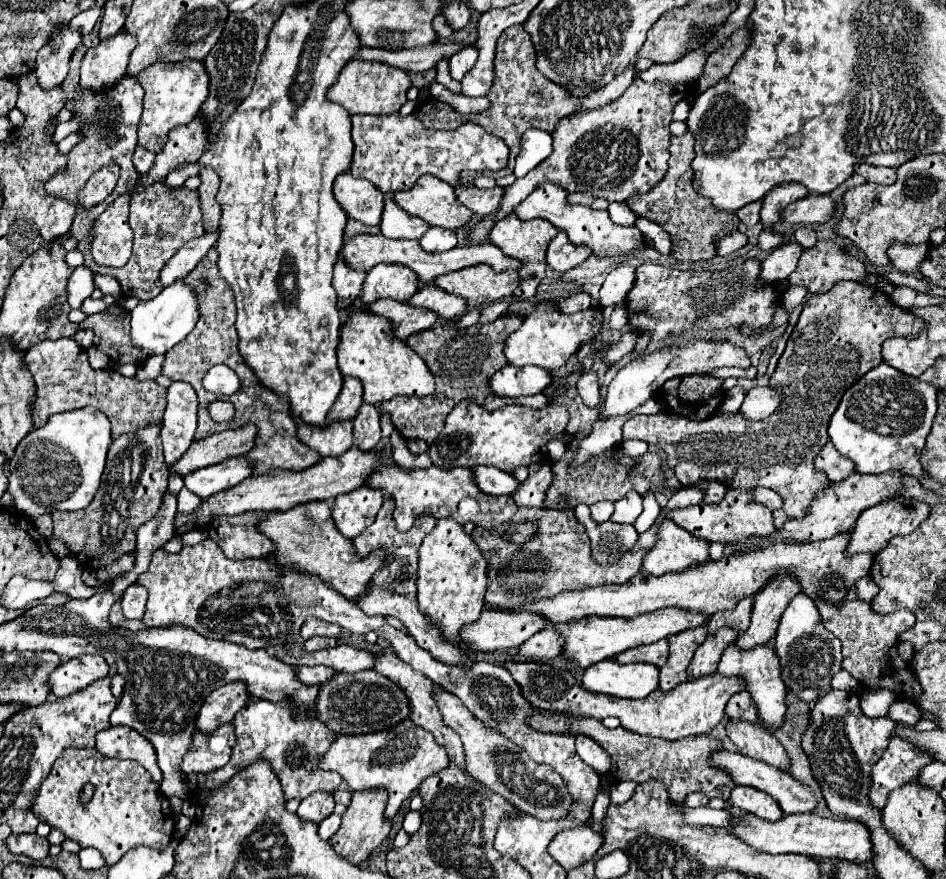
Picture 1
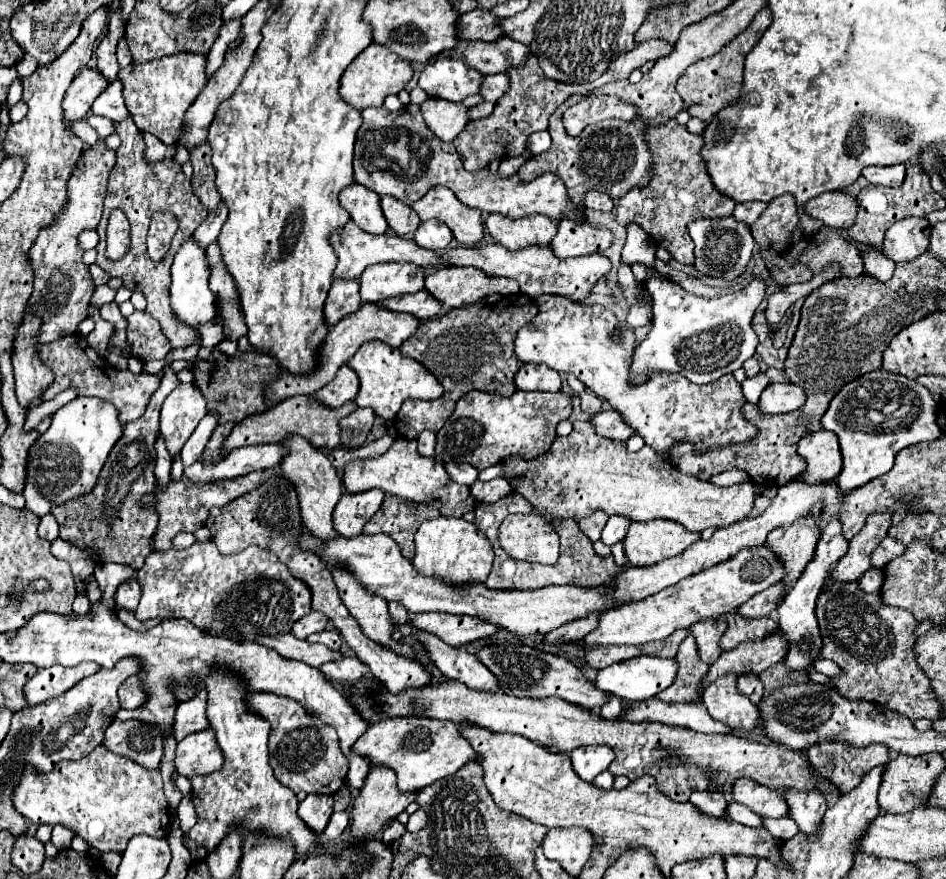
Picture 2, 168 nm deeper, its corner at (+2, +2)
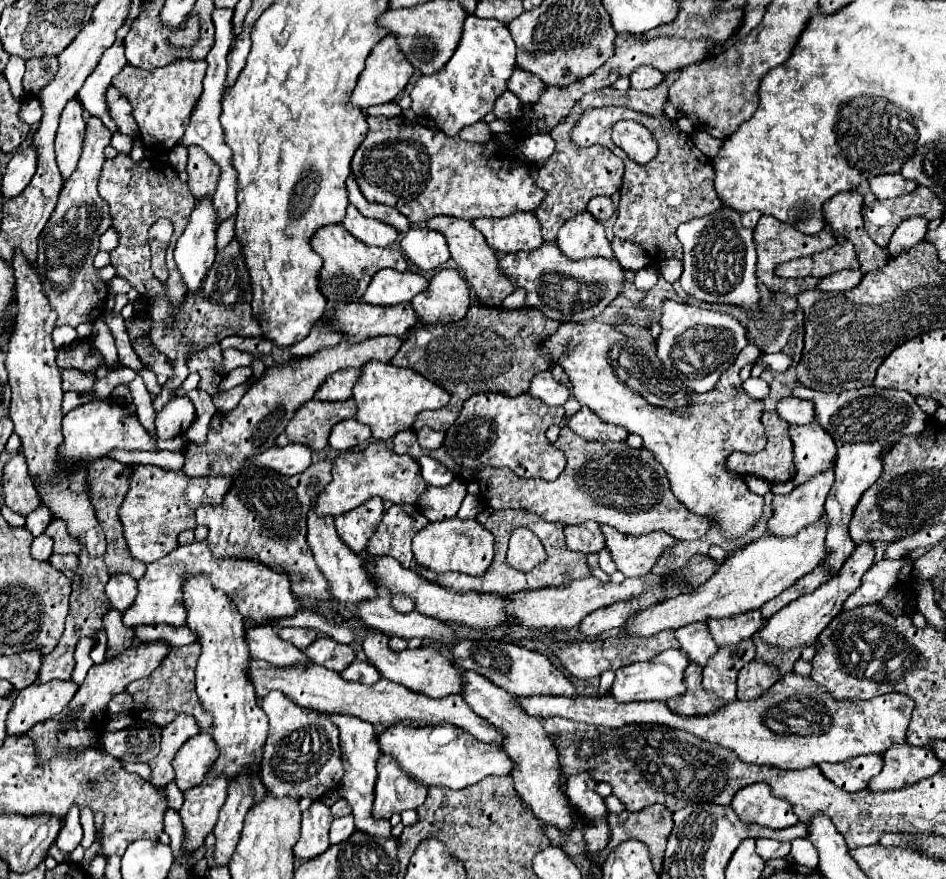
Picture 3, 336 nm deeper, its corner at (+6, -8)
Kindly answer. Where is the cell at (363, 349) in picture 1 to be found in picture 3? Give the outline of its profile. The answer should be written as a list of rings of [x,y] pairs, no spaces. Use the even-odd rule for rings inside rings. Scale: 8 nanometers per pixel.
[[[374,359],[362,367],[362,375],[354,385],[354,401],[358,405],[356,419],[372,429],[374,439],[382,441],[410,429],[416,413],[424,409],[440,409],[448,403],[448,399],[450,395],[442,387],[434,385],[416,371],[394,367],[392,363],[382,363]]]

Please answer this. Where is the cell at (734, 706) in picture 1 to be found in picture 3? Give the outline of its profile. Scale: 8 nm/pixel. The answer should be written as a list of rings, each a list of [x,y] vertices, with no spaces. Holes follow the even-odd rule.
[[[750,661],[738,673],[738,699],[750,701],[762,697],[778,681],[778,671],[758,661]]]

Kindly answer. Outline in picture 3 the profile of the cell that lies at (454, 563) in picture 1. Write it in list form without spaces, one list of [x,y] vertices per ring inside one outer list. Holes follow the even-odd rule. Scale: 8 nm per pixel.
[[[452,517],[428,523],[424,529],[420,529],[420,533],[412,539],[412,553],[418,567],[430,569],[434,573],[460,571],[466,575],[484,575],[494,557],[494,537],[474,519],[460,521],[458,517]]]

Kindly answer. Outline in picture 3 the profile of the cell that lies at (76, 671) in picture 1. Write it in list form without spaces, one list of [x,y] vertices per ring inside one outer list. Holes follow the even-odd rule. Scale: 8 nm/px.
[[[52,679],[48,683],[40,683],[40,685],[34,683],[18,691],[14,699],[14,707],[10,709],[10,717],[6,721],[8,735],[22,735],[38,721],[44,721],[60,713],[76,691],[78,685],[74,685],[72,679],[68,681]]]

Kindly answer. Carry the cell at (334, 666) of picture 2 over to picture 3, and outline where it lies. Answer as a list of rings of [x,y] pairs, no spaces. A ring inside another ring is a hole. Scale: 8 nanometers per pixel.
[[[366,661],[350,663],[344,671],[340,671],[340,675],[346,681],[356,681],[356,683],[364,683],[364,685],[372,685],[374,681],[380,679],[380,673]]]

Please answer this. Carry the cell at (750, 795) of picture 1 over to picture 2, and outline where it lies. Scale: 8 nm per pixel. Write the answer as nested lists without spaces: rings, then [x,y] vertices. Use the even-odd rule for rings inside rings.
[[[738,779],[734,783],[732,799],[740,805],[746,805],[750,811],[762,817],[786,817],[790,811],[786,807],[786,801],[778,791],[772,791],[752,779]]]

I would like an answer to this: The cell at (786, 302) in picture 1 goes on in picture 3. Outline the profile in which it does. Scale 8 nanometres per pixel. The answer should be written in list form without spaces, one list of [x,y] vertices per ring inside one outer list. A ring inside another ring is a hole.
[[[762,215],[758,225],[756,225],[756,231],[754,231],[754,245],[756,245],[756,253],[758,253],[758,265],[756,265],[756,275],[758,279],[774,293],[786,293],[786,295],[798,295],[806,289],[814,289],[816,281],[818,279],[782,279],[776,275],[776,267],[780,263],[786,263],[794,257],[806,257],[806,255],[812,255],[816,251],[822,251],[822,249],[828,249],[830,245],[834,245],[836,239],[828,233],[828,227],[824,229],[824,237],[810,237],[790,225],[784,225],[780,223],[776,217],[772,215]]]

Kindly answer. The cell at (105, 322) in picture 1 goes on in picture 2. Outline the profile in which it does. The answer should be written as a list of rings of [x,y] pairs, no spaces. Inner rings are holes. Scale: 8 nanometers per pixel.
[[[134,311],[128,317],[128,343],[136,357],[144,363],[164,359],[172,349],[160,329],[160,323],[146,311]]]

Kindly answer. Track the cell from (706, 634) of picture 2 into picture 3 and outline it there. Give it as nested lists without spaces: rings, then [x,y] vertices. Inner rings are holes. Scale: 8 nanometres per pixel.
[[[694,623],[676,629],[676,639],[680,641],[680,649],[686,651],[688,657],[700,667],[706,667],[708,659],[718,651],[714,639],[710,637],[710,631],[706,629],[706,623]]]

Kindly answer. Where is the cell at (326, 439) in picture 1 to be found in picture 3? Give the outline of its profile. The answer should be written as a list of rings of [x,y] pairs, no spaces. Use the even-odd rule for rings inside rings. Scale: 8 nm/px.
[[[312,399],[294,413],[286,429],[278,435],[276,445],[284,447],[290,443],[300,443],[310,447],[312,451],[322,451],[328,445],[328,435],[332,427],[352,417],[356,417],[354,399],[342,401],[342,403],[338,401],[334,405],[330,405],[328,401],[324,403],[324,401]]]

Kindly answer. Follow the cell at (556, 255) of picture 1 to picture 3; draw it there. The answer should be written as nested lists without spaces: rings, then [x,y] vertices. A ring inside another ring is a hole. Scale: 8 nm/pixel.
[[[580,213],[572,221],[566,221],[556,237],[558,249],[572,261],[586,259],[586,257],[606,257],[616,259],[606,239],[604,227],[590,217],[590,213]]]

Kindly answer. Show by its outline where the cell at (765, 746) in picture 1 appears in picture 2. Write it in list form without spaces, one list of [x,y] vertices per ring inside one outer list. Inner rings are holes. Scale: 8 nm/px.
[[[724,675],[702,693],[710,715],[738,731],[752,731],[758,725],[758,709],[736,689],[736,675]]]

